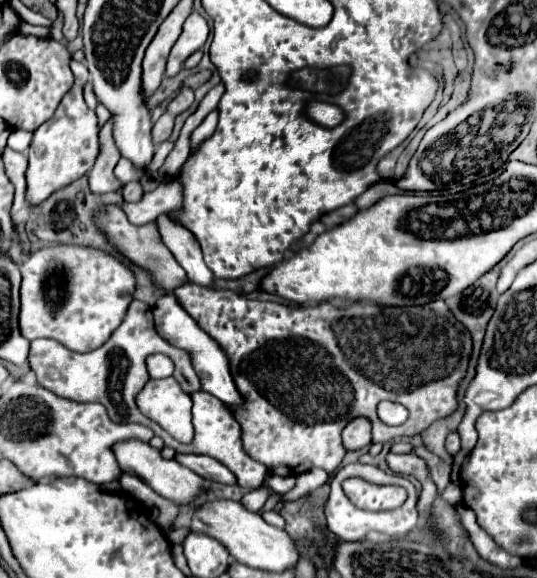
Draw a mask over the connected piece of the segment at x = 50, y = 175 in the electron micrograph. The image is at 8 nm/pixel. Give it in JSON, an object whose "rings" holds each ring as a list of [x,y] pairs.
{"rings":[[[74,59],[70,61],[70,69],[74,73],[72,89],[60,101],[52,119],[42,123],[34,131],[34,139],[30,145],[28,171],[26,171],[26,181],[28,181],[26,199],[30,205],[38,205],[56,189],[86,175],[92,169],[96,155],[100,155],[98,119],[96,119],[96,113],[90,111],[84,101],[84,85],[88,83],[88,69],[86,69],[86,65],[82,65]]]}

